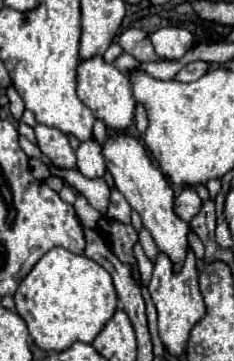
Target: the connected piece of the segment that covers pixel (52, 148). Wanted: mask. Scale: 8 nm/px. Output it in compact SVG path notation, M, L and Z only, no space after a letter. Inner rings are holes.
M43 124L35 126L37 146L39 150L51 158L51 162L59 168L75 168L75 152L69 146L69 138L57 128L49 128Z

